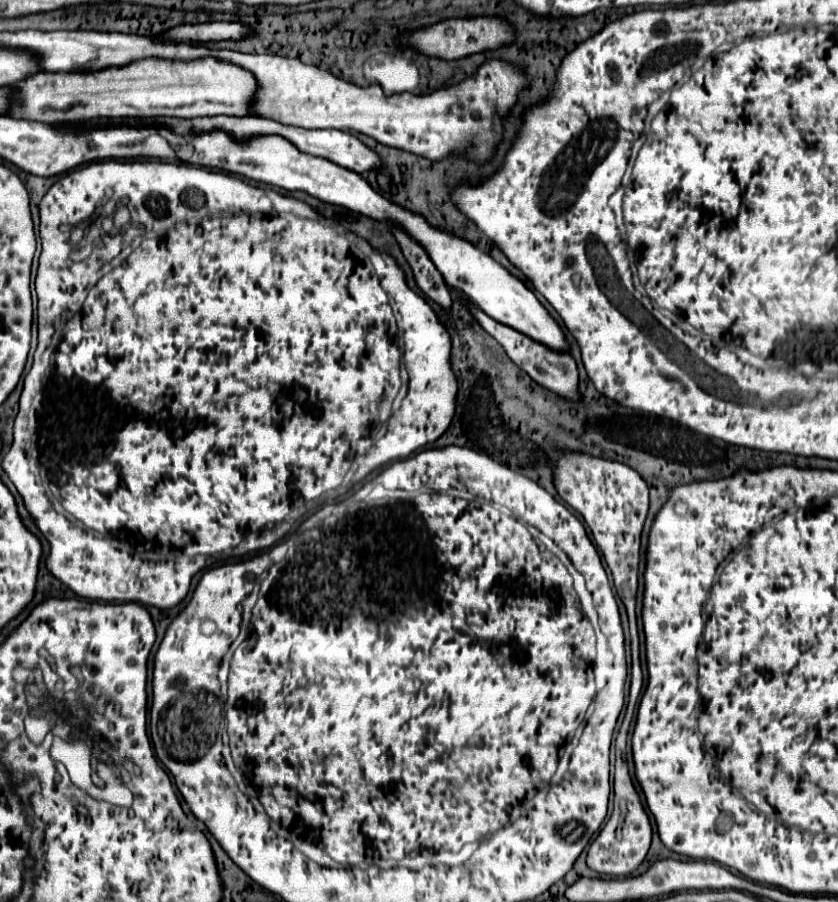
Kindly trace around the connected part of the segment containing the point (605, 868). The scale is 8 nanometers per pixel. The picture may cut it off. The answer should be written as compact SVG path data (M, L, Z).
M622 759L616 761L614 793L616 793L614 811L612 811L608 823L604 825L604 829L600 831L600 835L596 837L596 841L590 845L586 863L596 873L604 873L604 875L612 875L612 877L626 877L626 875L632 875L644 861L644 857L650 849L650 841L652 841L652 825L648 819L648 813L642 807L640 795L632 783L628 765Z

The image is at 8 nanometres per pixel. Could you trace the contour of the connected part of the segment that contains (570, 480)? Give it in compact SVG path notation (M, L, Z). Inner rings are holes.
M562 455L554 467L554 485L558 495L584 517L590 527L596 545L600 547L614 579L614 587L628 611L630 635L632 635L632 672L629 689L628 713L622 731L616 739L618 751L626 749L630 723L636 715L636 707L642 693L642 667L640 667L640 643L636 625L636 593L638 593L638 567L640 567L640 537L644 521L648 515L648 485L646 481L628 465L606 459L588 459L588 455Z

